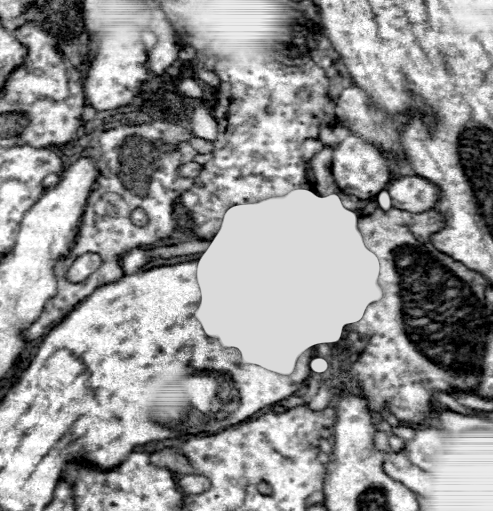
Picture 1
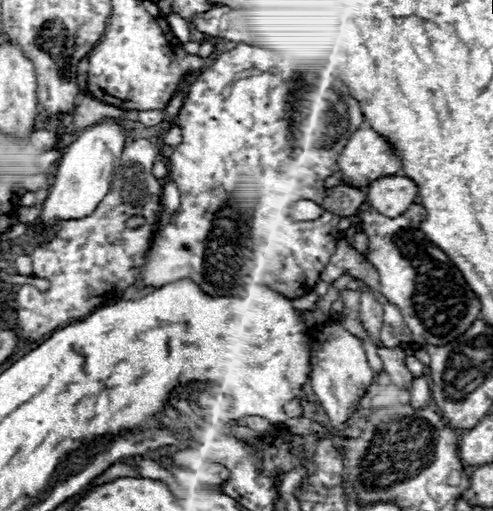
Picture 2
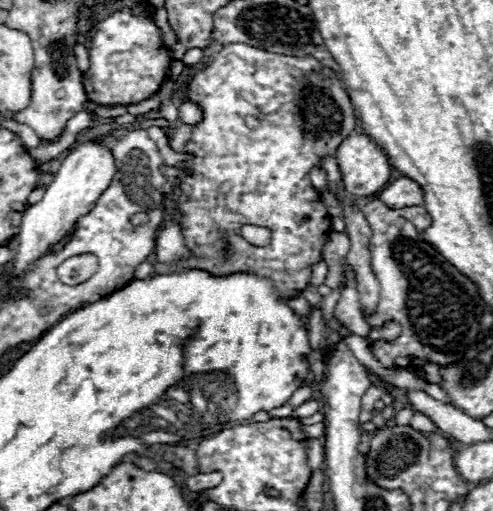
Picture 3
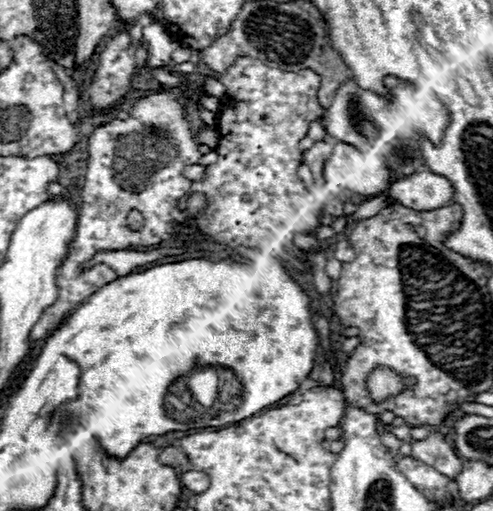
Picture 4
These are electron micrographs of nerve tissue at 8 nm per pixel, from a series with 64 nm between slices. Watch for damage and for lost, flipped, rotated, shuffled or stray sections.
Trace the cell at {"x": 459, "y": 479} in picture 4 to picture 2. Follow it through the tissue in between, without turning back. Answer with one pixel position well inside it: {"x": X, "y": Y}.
{"x": 490, "y": 439}

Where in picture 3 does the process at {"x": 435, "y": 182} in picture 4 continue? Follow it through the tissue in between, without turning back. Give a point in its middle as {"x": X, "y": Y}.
{"x": 402, "y": 194}

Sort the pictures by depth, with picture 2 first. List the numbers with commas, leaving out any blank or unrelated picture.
2, 3, 1, 4

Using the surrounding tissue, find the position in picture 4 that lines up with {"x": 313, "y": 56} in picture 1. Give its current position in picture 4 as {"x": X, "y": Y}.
{"x": 309, "y": 60}

